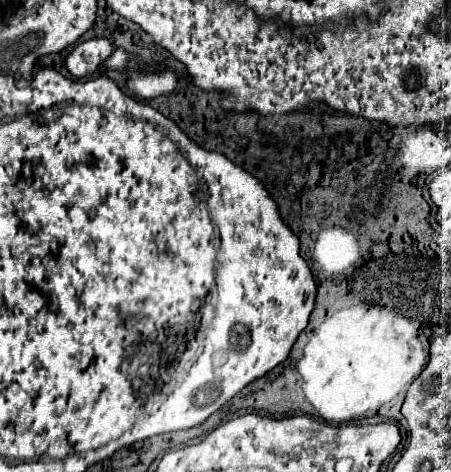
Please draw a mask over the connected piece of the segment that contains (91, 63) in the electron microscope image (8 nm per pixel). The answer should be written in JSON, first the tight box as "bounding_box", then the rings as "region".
{"bounding_box":[66,38,114,78],"region":[[[92,38],[82,44],[78,44],[66,58],[68,70],[82,78],[88,76],[90,70],[96,70],[100,62],[104,62],[114,52],[114,46],[106,38]]]}

